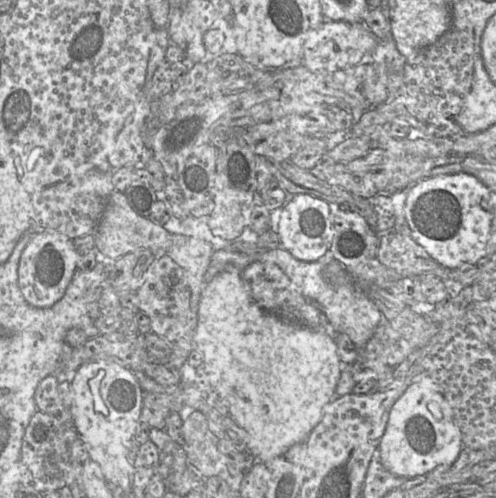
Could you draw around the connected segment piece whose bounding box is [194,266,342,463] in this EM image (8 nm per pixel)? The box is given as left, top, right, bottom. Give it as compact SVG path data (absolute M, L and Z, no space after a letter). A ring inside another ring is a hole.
M227 266L202 290L194 349L202 354L203 368L213 379L214 391L227 405L229 415L244 430L248 452L263 463L269 463L291 446L304 442L321 420L327 404L339 397L335 389L342 362L333 333L309 328L263 310L244 282L242 271L234 266Z

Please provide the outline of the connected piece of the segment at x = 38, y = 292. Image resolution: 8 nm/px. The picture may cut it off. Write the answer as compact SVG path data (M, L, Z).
M42 231L24 248L18 266L18 285L25 300L36 308L49 308L65 294L77 269L78 251L73 240L56 231Z

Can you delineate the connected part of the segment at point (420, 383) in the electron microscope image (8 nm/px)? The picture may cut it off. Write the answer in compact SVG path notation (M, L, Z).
M428 375L416 376L389 412L378 445L383 467L404 478L422 476L439 466L453 465L463 447L455 414L442 389Z

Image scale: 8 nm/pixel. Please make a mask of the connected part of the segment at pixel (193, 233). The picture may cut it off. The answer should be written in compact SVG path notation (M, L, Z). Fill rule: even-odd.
M172 214L172 217L164 227L171 234L180 234L205 240L211 243L215 251L224 249L234 242L214 236L208 226L208 217L193 217L190 215L180 220Z

